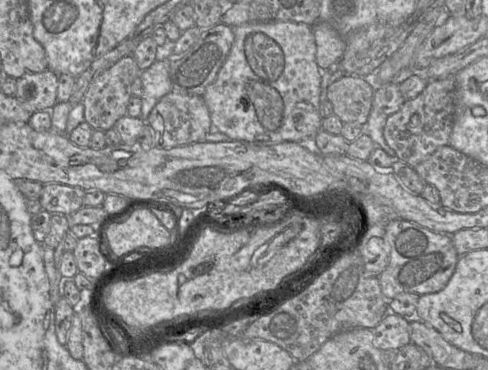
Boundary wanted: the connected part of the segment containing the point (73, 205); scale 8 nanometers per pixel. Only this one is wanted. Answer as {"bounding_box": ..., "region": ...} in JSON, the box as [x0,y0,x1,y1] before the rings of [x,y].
{"bounding_box":[39,183,86,216],"region":[[[59,183],[44,184],[39,198],[43,210],[70,216],[83,207],[86,191]]]}

